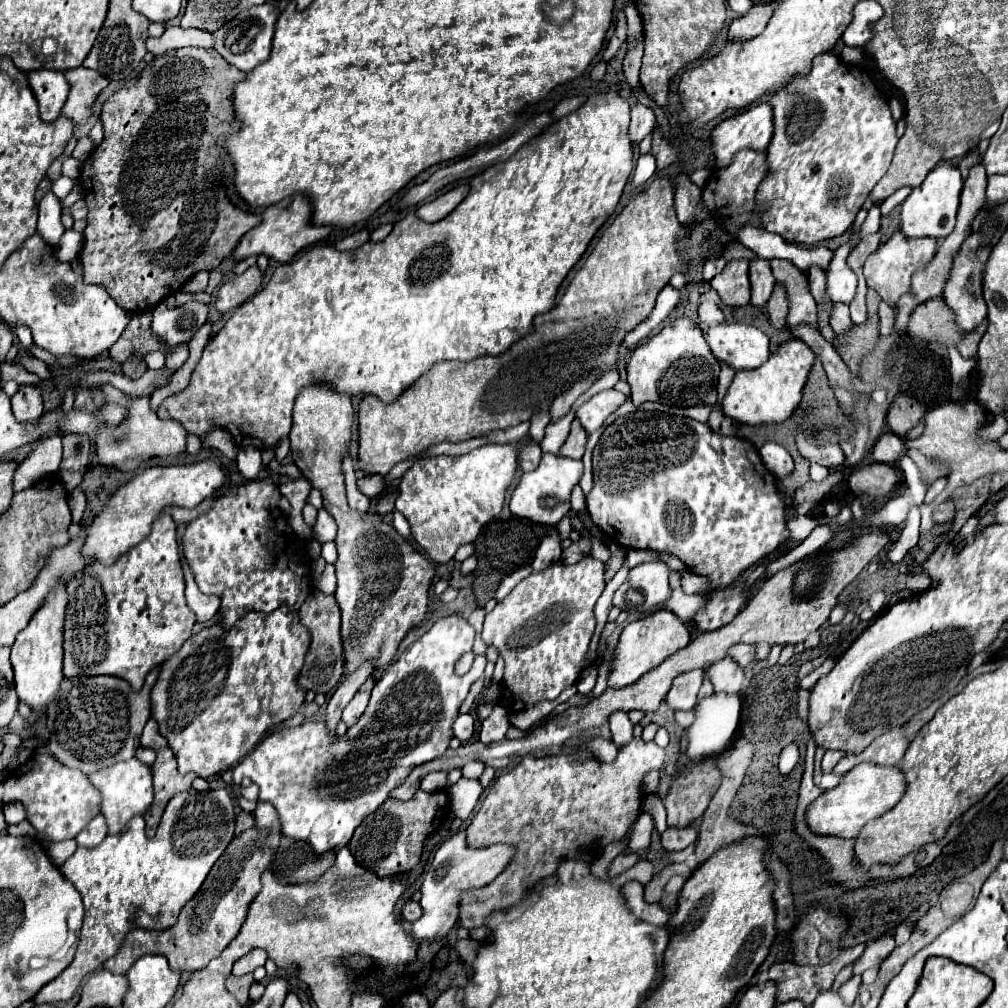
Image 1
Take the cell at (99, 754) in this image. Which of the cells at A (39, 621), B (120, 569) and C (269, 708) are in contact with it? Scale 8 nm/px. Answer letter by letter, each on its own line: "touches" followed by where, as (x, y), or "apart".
A: touches (55, 694)
B: touches (117, 677)
C: touches (151, 690)

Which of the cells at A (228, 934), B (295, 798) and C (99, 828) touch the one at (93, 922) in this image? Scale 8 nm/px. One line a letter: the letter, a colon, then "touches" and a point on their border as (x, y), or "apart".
A: touches (179, 912)
B: touches (233, 796)
C: touches (96, 845)

